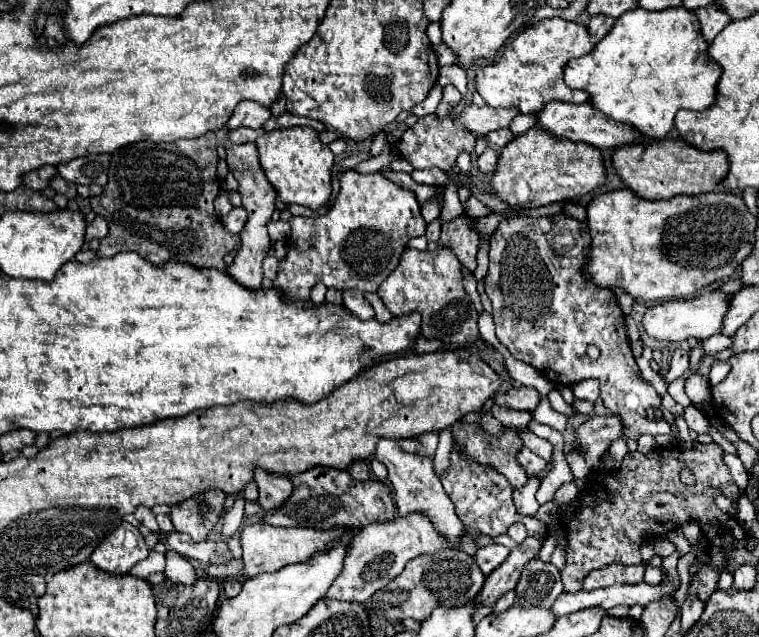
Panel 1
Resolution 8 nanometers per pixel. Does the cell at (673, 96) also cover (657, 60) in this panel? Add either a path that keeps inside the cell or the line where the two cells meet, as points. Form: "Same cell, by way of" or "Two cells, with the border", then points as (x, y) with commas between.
Same cell, by way of (666, 78)

